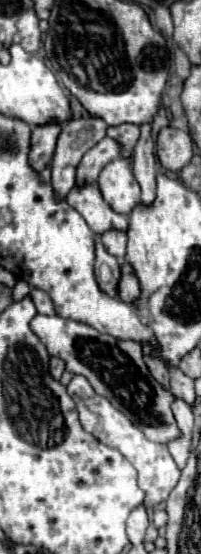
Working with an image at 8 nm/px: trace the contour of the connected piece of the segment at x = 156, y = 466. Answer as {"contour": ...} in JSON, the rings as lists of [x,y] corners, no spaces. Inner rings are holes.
{"contour":[[[76,375],[68,385],[68,393],[76,401],[82,427],[88,433],[92,433],[98,441],[106,443],[108,447],[118,449],[136,467],[138,485],[144,491],[144,507],[148,511],[152,511],[162,501],[166,501],[170,491],[176,487],[176,483],[180,479],[180,469],[174,463],[168,447],[162,443],[154,443],[154,441],[146,439],[146,435],[142,435],[142,431],[138,431],[138,427],[134,427],[134,423],[130,423],[130,419],[126,419],[126,415],[122,415],[122,411],[118,411],[106,397],[98,395],[94,391],[94,387],[90,387],[90,381],[86,377]]]}

